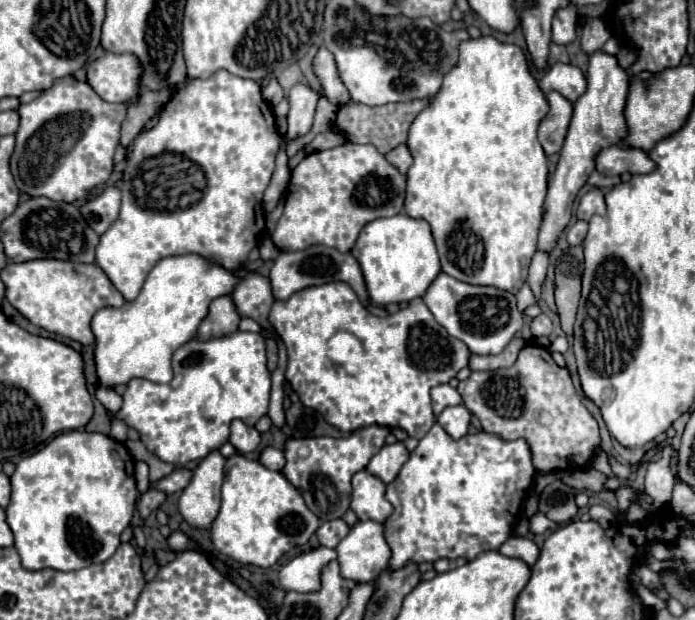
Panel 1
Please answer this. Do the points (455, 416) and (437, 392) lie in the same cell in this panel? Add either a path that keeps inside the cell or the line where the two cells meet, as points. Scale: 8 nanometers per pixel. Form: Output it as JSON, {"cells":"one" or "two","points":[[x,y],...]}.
{"cells":"two","points":[[436,416],[439,416],[447,407],[462,404]]}

